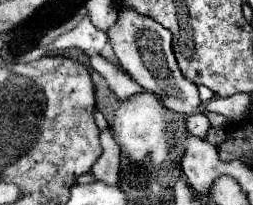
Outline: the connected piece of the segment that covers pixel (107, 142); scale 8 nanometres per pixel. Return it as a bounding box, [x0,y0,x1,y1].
[91,129,119,185]

